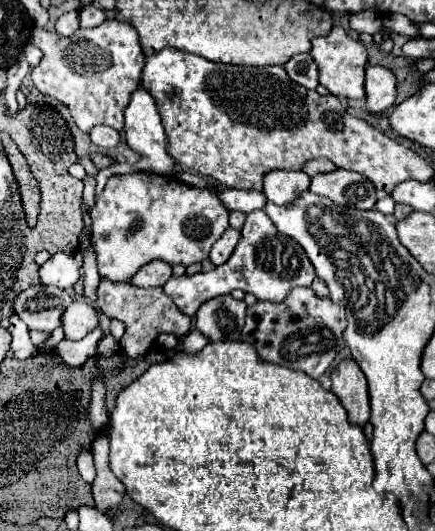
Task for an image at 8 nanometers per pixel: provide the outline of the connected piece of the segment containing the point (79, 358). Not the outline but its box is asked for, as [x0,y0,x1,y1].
[57,327,103,367]

